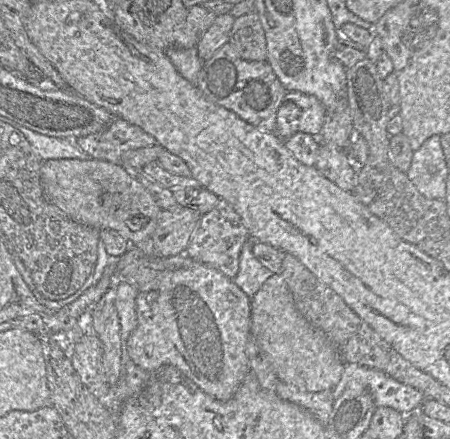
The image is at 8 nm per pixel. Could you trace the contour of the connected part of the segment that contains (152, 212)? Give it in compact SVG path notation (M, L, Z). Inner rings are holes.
M50 159L40 170L47 200L74 221L98 230L114 229L148 256L153 256L152 235L162 209L145 187L122 165L100 159Z

